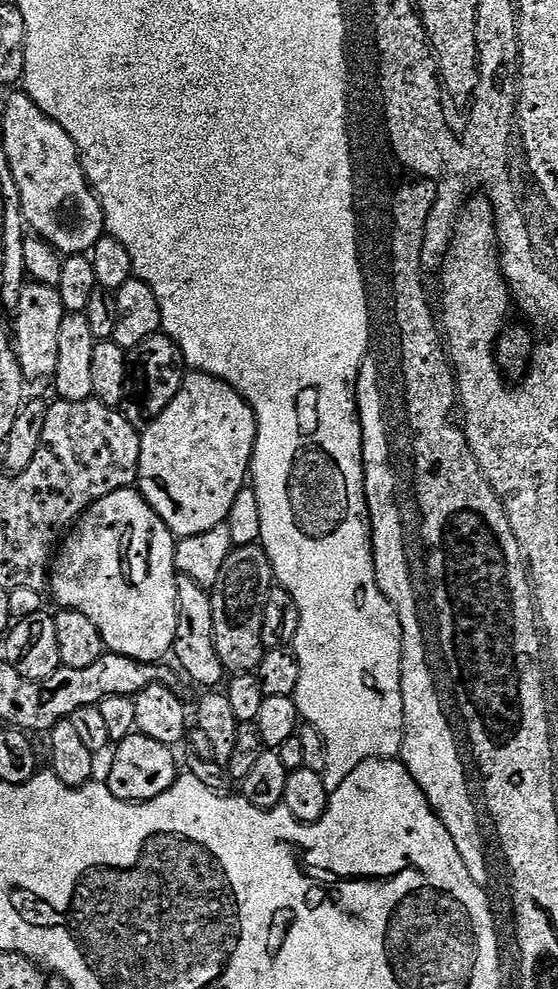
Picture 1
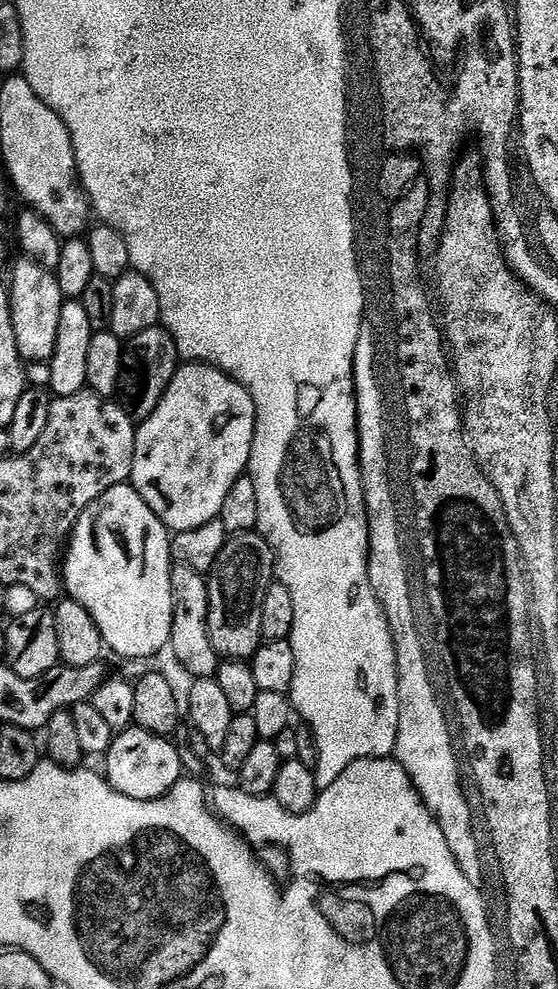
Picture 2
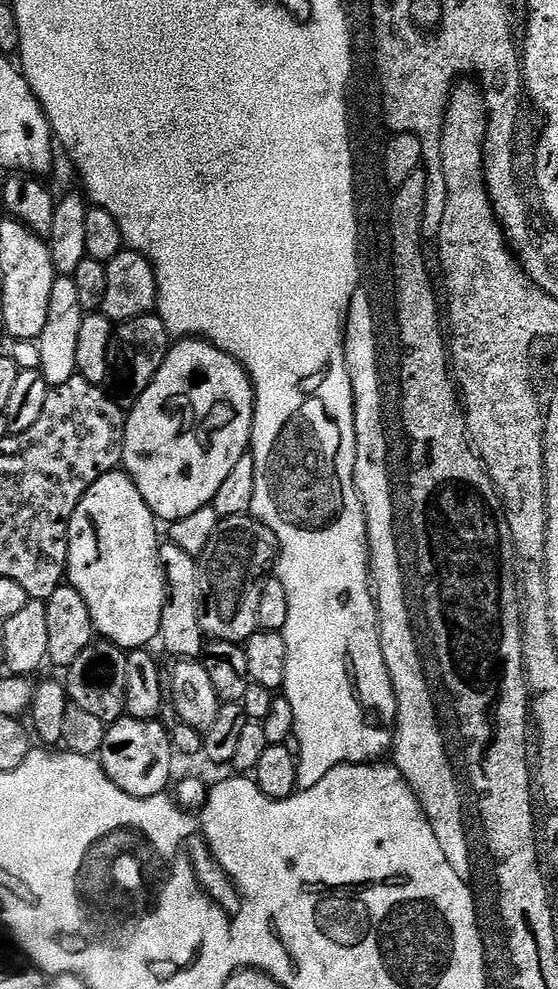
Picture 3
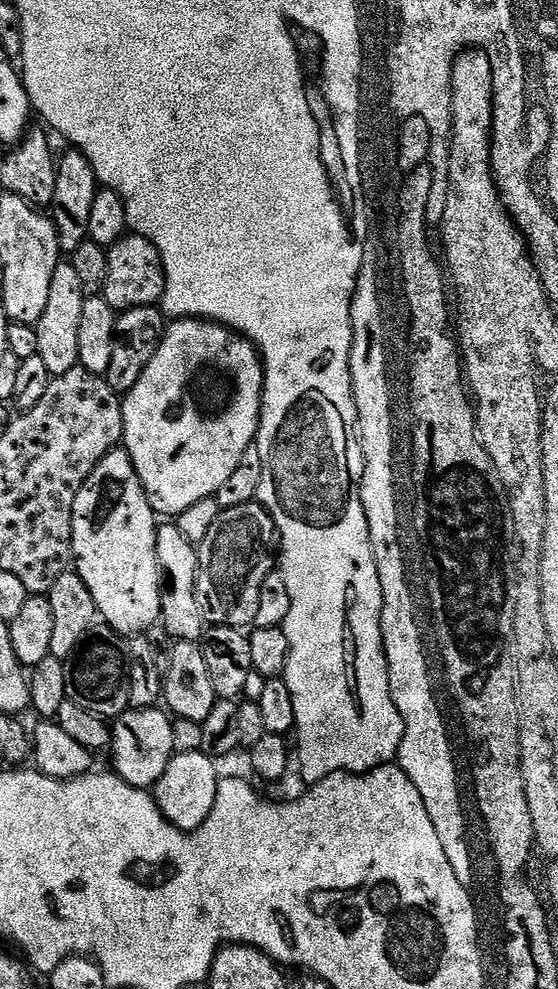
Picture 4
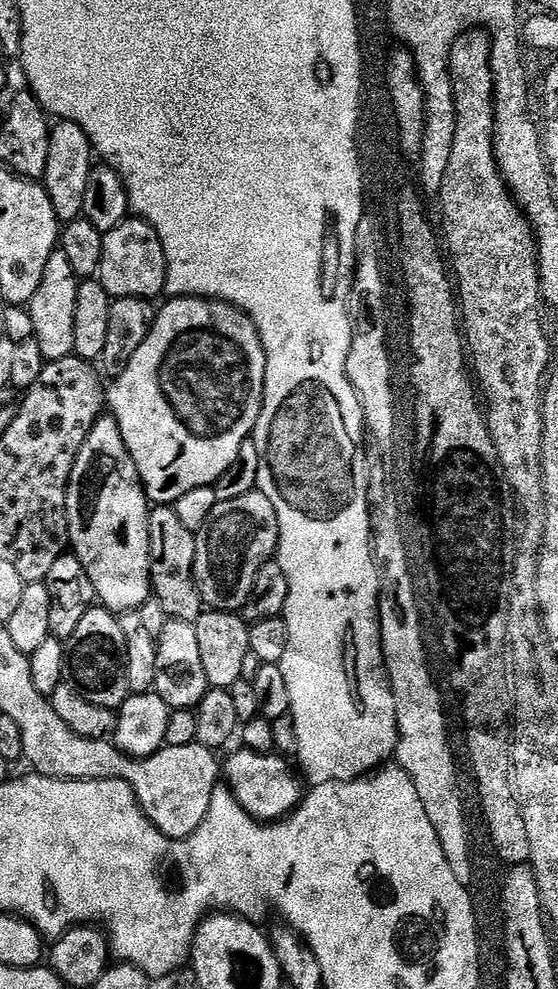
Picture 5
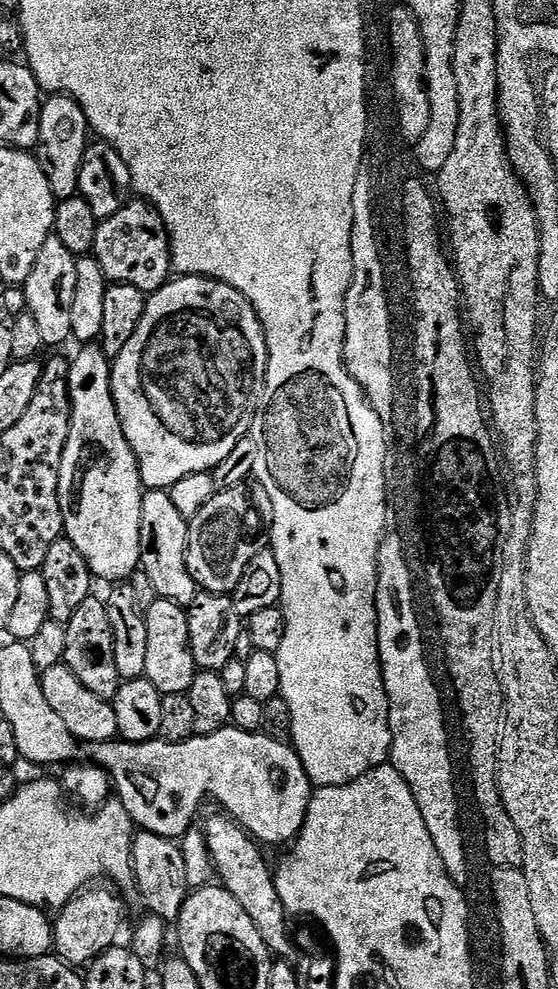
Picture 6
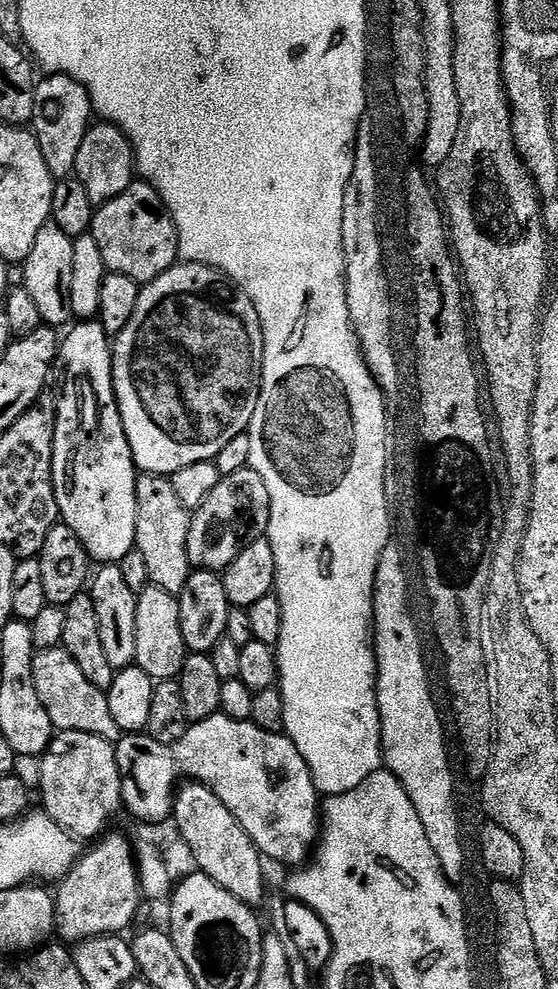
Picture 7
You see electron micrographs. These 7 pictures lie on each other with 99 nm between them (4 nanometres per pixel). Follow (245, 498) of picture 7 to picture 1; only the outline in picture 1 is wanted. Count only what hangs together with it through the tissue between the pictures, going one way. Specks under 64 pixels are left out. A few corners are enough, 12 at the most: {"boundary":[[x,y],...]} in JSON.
{"boundary":[[259,543],[233,547],[210,589],[225,673],[255,673],[273,586]]}

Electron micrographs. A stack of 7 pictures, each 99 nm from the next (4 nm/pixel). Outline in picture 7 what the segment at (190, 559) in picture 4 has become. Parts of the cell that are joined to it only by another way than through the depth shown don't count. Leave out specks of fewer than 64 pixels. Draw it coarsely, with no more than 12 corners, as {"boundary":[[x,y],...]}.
{"boundary":[[137,475],[135,551],[179,597],[190,510],[167,476]]}

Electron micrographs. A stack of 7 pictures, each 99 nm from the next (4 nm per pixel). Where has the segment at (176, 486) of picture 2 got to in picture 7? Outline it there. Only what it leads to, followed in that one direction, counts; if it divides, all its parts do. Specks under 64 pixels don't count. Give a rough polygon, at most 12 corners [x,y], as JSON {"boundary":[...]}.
{"boundary":[[205,264],[145,285],[112,349],[132,460],[215,461],[258,410],[264,331]]}

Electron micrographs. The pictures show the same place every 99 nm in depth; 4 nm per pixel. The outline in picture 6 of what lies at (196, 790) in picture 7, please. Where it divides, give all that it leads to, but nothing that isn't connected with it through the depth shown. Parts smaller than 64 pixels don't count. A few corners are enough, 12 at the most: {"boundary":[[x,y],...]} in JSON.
{"boundary":[[224,814],[206,824],[220,880],[273,957],[295,961],[290,914],[263,849]]}

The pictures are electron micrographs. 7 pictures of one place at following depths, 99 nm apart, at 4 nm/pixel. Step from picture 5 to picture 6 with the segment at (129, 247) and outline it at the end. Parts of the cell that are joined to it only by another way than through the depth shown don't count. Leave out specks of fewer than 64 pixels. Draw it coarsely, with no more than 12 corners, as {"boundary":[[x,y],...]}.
{"boundary":[[139,198],[99,221],[107,281],[146,294],[174,272],[166,222]]}

